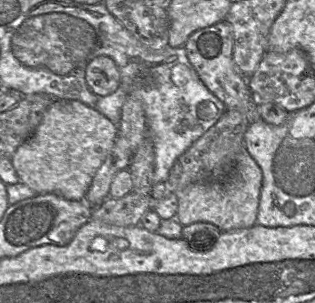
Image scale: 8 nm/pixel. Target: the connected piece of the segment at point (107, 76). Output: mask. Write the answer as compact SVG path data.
M98 56L86 67L85 79L89 89L98 97L112 94L120 85L120 72L108 56Z

